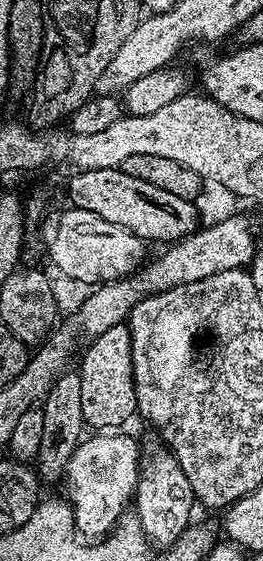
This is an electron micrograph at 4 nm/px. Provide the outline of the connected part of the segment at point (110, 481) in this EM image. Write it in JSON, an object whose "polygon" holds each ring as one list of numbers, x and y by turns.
{"polygon":[[121,435,89,436,82,440,71,455,63,476,64,496,72,508,76,532,82,538,101,537,112,531,125,504,128,501,130,504,134,496,139,476,139,445,131,438,117,437]]}

